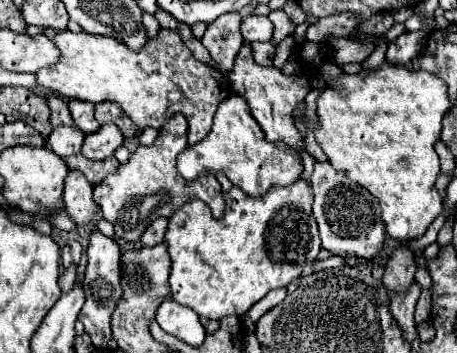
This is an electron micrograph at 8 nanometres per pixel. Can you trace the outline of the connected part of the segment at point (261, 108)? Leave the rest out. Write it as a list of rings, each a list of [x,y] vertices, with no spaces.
[[[243,45],[241,51],[235,57],[235,67],[229,73],[229,81],[235,93],[239,93],[251,107],[251,115],[255,121],[261,125],[265,139],[267,141],[283,141],[295,151],[305,149],[305,139],[301,137],[299,129],[295,127],[295,109],[305,101],[305,95],[311,91],[309,79],[297,79],[297,77],[287,77],[275,67],[261,67],[253,61],[251,47]]]

